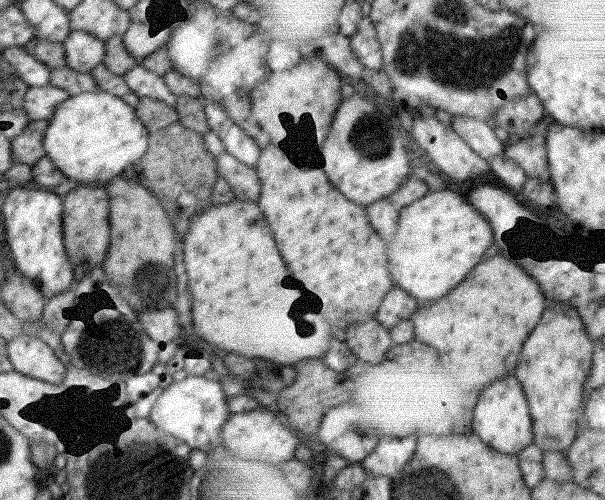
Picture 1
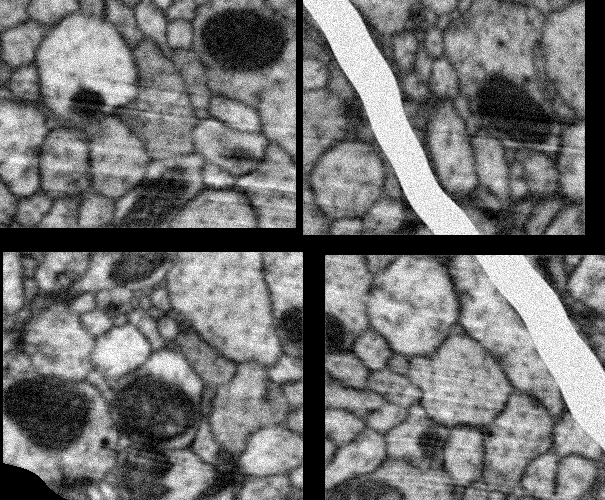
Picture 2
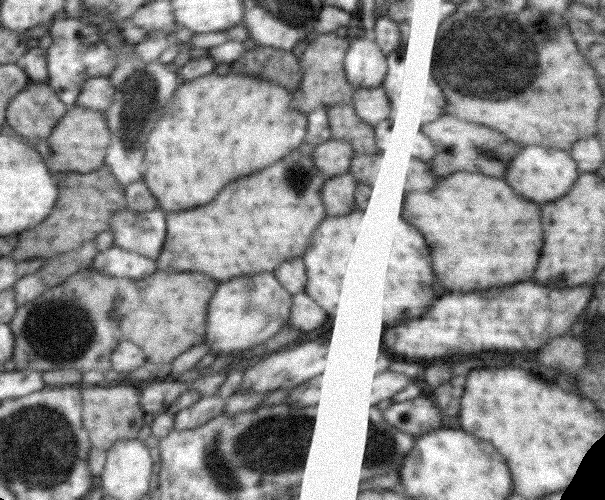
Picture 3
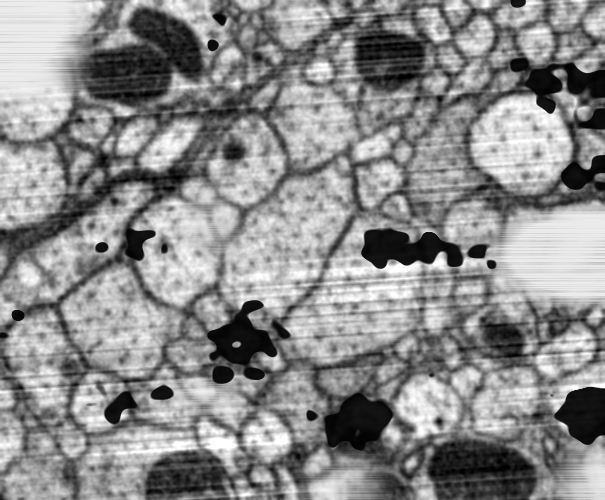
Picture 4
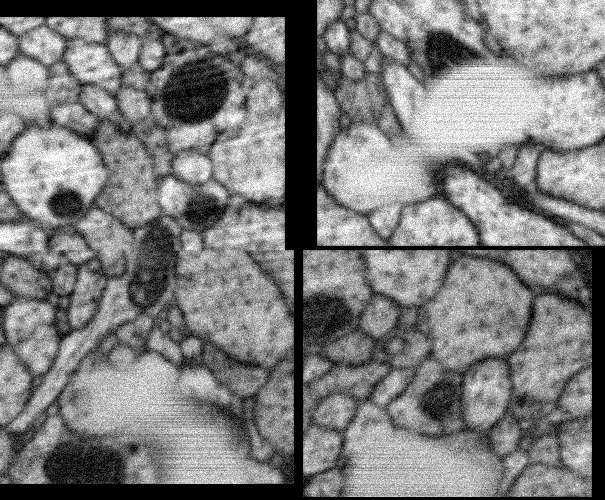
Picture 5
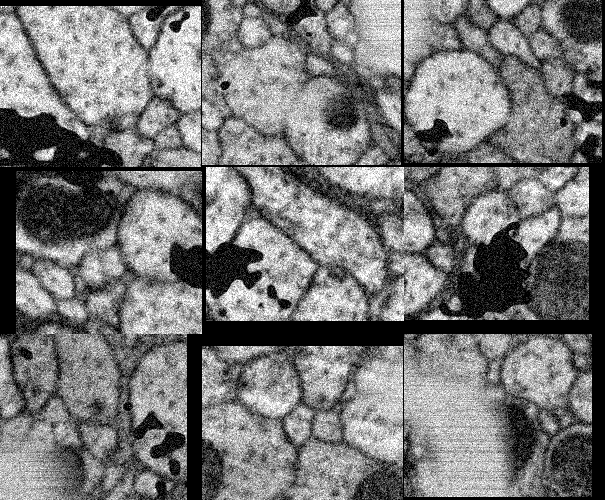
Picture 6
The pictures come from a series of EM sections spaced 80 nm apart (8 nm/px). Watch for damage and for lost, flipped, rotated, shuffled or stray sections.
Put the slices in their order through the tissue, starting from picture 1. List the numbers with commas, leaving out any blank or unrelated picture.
1, 6, 4, 3, 2, 5

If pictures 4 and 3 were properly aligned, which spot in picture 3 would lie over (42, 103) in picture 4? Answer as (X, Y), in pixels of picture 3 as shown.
(453, 465)

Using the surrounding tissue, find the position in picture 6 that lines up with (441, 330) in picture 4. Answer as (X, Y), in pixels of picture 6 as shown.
(114, 462)

